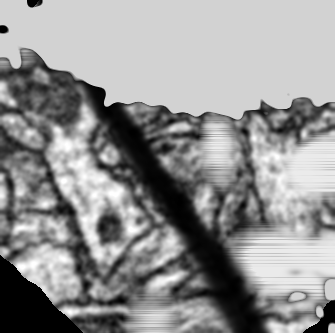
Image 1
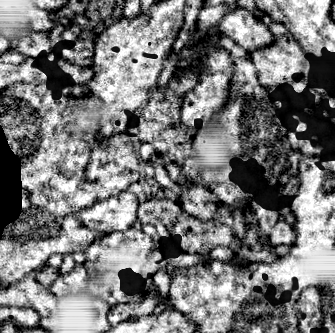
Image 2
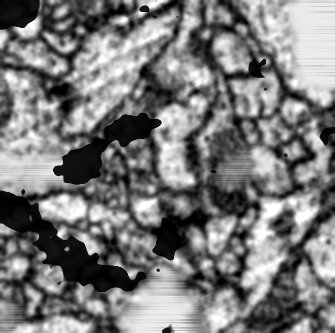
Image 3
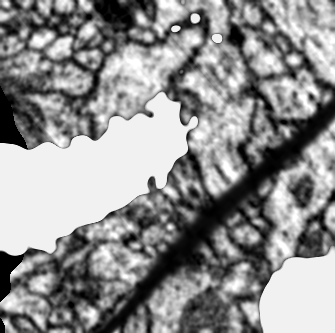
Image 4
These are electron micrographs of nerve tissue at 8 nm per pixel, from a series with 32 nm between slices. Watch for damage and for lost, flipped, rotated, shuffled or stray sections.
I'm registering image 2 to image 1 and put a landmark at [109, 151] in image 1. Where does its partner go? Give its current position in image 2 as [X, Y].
[278, 238]

